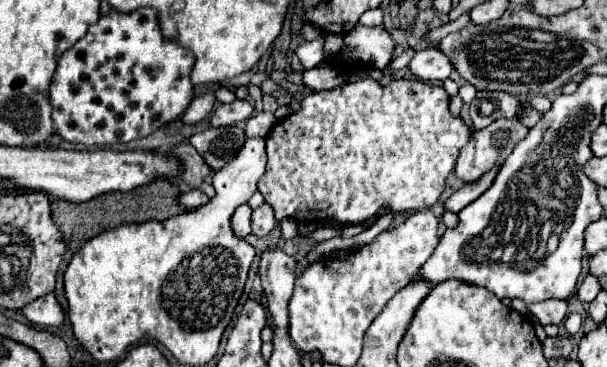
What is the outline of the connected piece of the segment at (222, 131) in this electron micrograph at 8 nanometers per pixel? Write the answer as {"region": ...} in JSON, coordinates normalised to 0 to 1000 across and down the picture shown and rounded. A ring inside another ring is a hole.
{"region":[[[399,341],[362,346],[362,351],[339,351],[313,373],[313,395],[329,411],[339,450],[349,466],[362,466],[382,428],[392,422],[395,401],[402,395],[405,368]]]}

